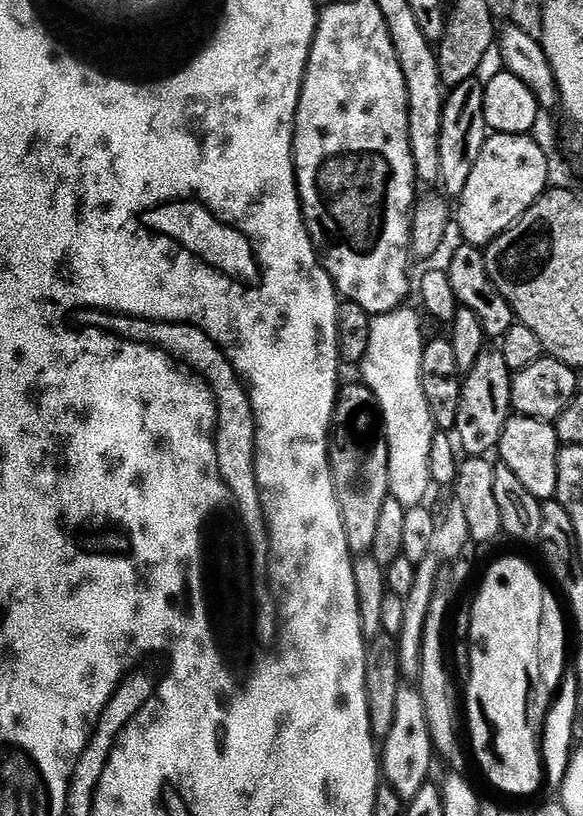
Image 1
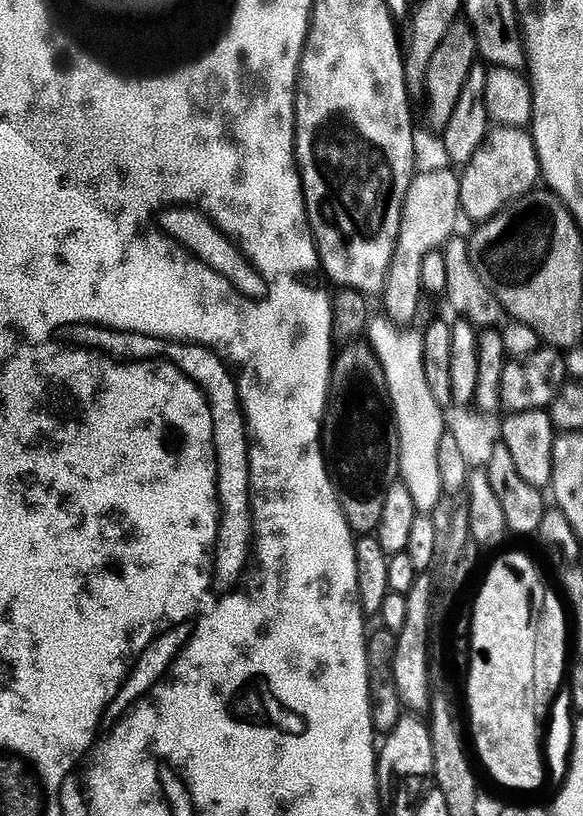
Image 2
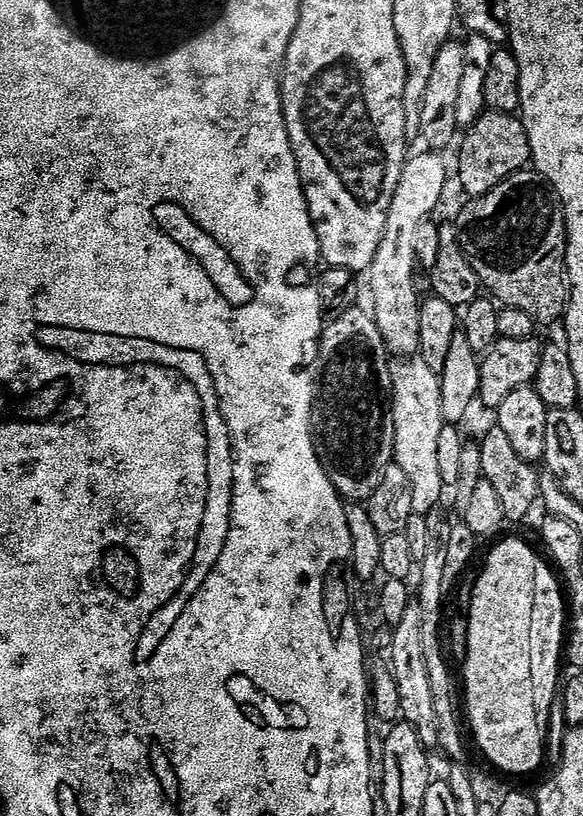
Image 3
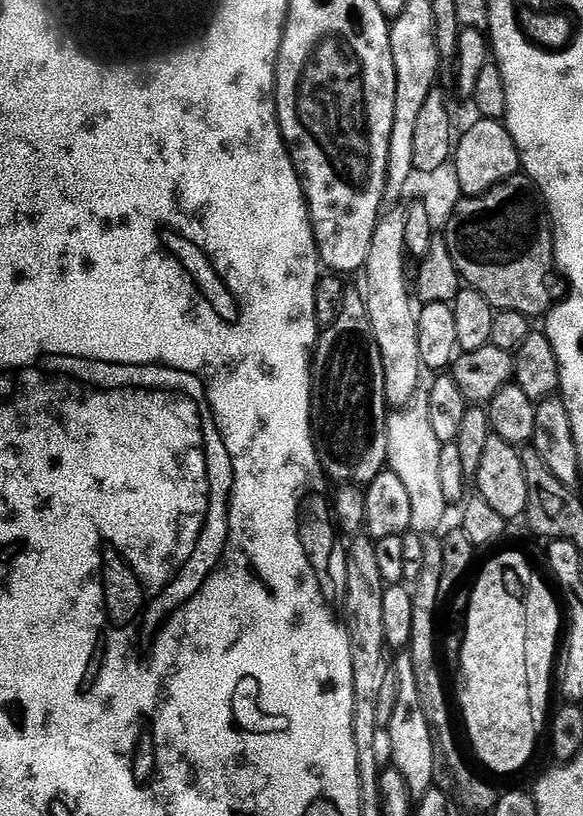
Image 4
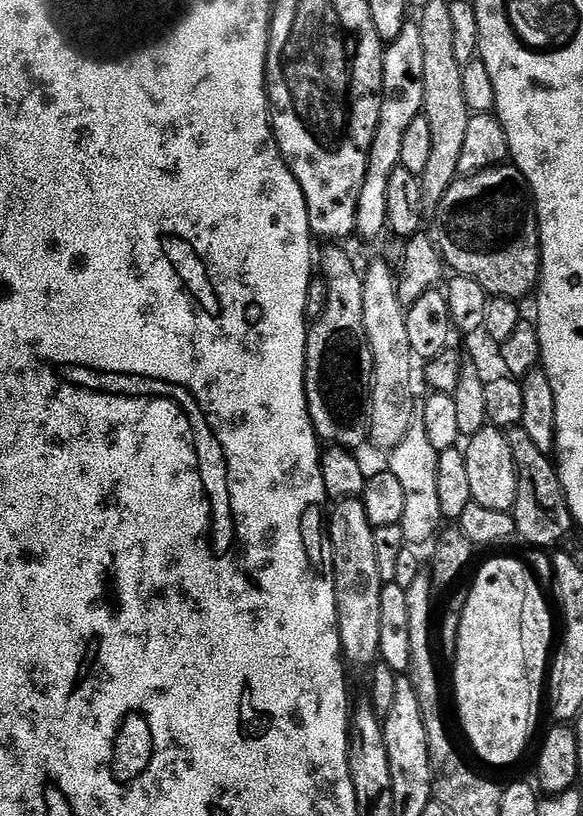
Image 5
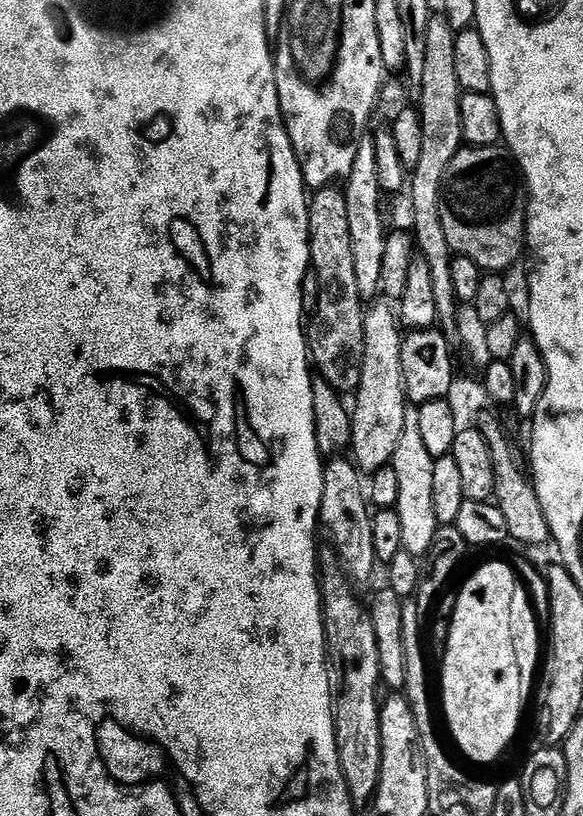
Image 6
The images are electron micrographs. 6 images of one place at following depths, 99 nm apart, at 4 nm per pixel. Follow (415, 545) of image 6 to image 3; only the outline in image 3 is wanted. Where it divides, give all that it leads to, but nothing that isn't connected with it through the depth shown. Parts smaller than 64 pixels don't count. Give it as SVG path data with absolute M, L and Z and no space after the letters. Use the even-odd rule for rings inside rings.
M422 362L413 372L399 377L394 388L394 403L390 408L394 426L394 463L406 474L412 487L412 511L426 516L441 503L440 495L446 492L442 473L438 471L438 434L446 427L442 418L442 392L440 377Z

